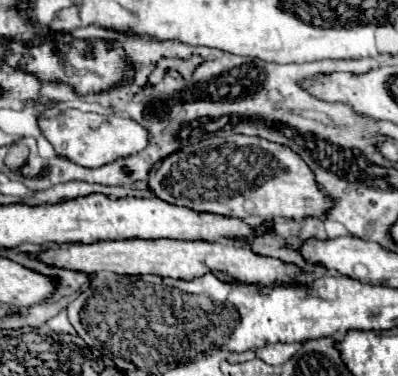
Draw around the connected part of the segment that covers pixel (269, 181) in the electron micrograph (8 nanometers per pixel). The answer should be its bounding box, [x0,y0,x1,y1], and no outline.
[148,137,332,221]

